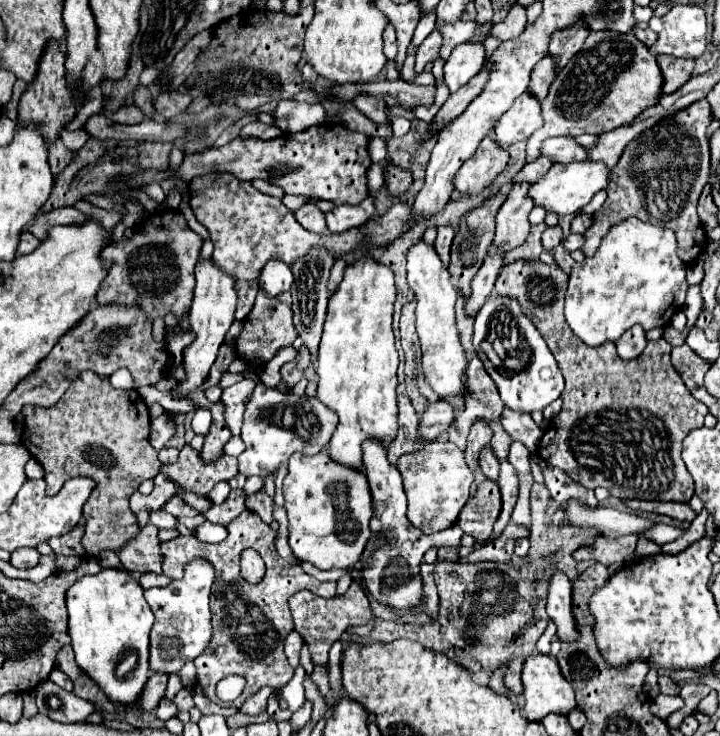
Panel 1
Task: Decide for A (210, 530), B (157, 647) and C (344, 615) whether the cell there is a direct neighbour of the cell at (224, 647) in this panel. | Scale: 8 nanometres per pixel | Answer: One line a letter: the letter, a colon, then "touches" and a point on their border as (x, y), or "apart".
A: touches (213, 542)
B: touches (209, 597)
C: touches (300, 591)

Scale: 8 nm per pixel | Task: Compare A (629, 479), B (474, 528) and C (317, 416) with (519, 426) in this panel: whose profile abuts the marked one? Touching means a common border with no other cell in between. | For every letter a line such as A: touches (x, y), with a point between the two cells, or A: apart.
A: touches (539, 441)
B: apart
C: apart

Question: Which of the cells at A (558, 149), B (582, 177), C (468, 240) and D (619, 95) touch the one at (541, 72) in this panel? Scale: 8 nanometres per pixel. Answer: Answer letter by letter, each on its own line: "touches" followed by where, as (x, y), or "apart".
A: apart
B: apart
C: apart
D: touches (548, 87)

